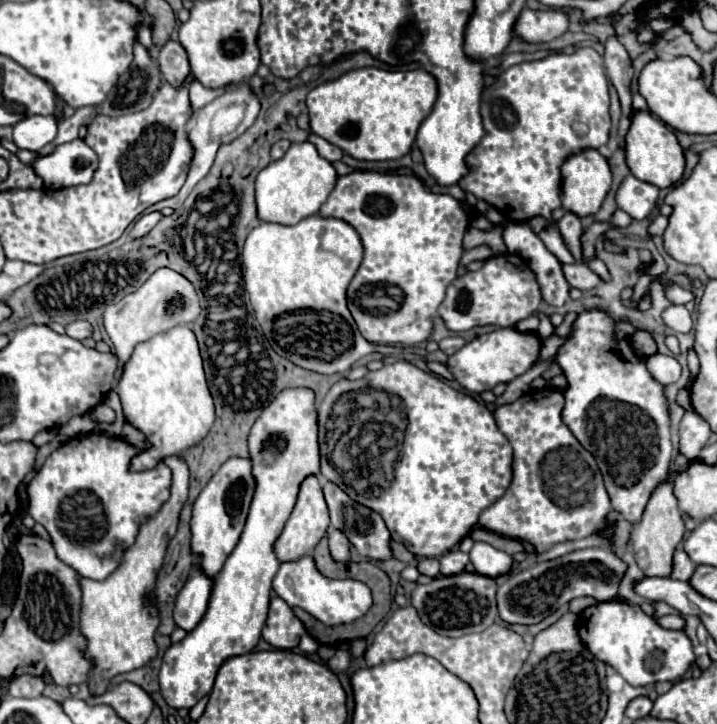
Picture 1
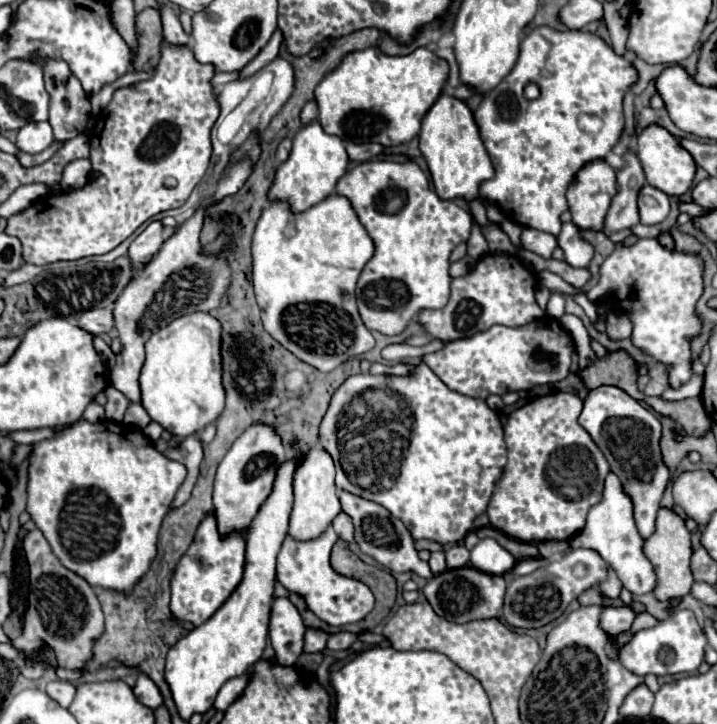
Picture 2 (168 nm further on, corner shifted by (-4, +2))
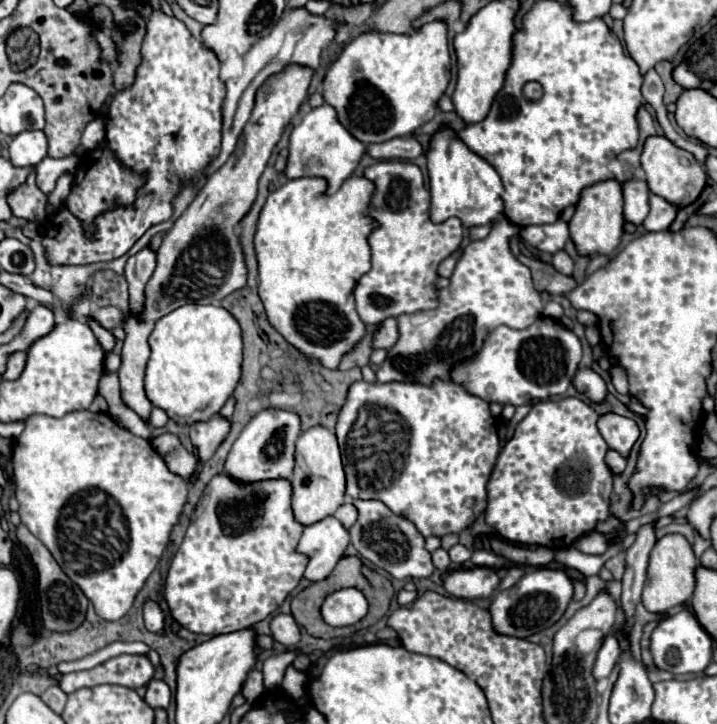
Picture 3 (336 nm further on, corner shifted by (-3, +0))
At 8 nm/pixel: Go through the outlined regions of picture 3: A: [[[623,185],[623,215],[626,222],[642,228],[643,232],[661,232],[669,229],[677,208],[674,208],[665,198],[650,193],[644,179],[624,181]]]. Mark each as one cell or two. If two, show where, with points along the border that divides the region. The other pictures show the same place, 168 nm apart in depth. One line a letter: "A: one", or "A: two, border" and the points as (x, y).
A: two, border (650, 193), (648, 197), (649, 209), (641, 222), (641, 226)

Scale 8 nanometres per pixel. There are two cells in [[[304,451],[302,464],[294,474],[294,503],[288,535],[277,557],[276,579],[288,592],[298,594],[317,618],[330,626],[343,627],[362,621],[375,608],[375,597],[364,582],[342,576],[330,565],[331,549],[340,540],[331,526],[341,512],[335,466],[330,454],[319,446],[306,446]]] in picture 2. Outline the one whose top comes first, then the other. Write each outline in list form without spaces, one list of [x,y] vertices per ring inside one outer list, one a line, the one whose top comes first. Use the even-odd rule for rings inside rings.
[[[319,446],[304,448],[302,464],[294,474],[294,503],[289,518],[288,535],[293,539],[307,542],[318,538],[327,530],[334,518],[341,512],[338,489],[335,484],[335,466],[328,452]]]
[[[333,526],[323,531],[318,538],[307,542],[287,535],[277,557],[276,579],[288,592],[298,594],[317,618],[330,626],[343,627],[362,621],[375,608],[375,597],[364,582],[338,574],[330,565],[331,549],[339,541]]]

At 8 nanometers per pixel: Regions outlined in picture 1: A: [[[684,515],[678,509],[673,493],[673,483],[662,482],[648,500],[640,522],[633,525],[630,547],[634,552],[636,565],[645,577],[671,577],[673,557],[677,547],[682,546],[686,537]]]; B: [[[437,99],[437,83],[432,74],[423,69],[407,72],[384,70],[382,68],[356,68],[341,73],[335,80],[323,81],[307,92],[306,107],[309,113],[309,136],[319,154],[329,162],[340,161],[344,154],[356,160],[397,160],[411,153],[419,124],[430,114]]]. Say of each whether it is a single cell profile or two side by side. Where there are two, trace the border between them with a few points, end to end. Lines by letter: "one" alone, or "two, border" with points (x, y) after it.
A: one
B: two, border (310, 132), (323, 137), (345, 152)

